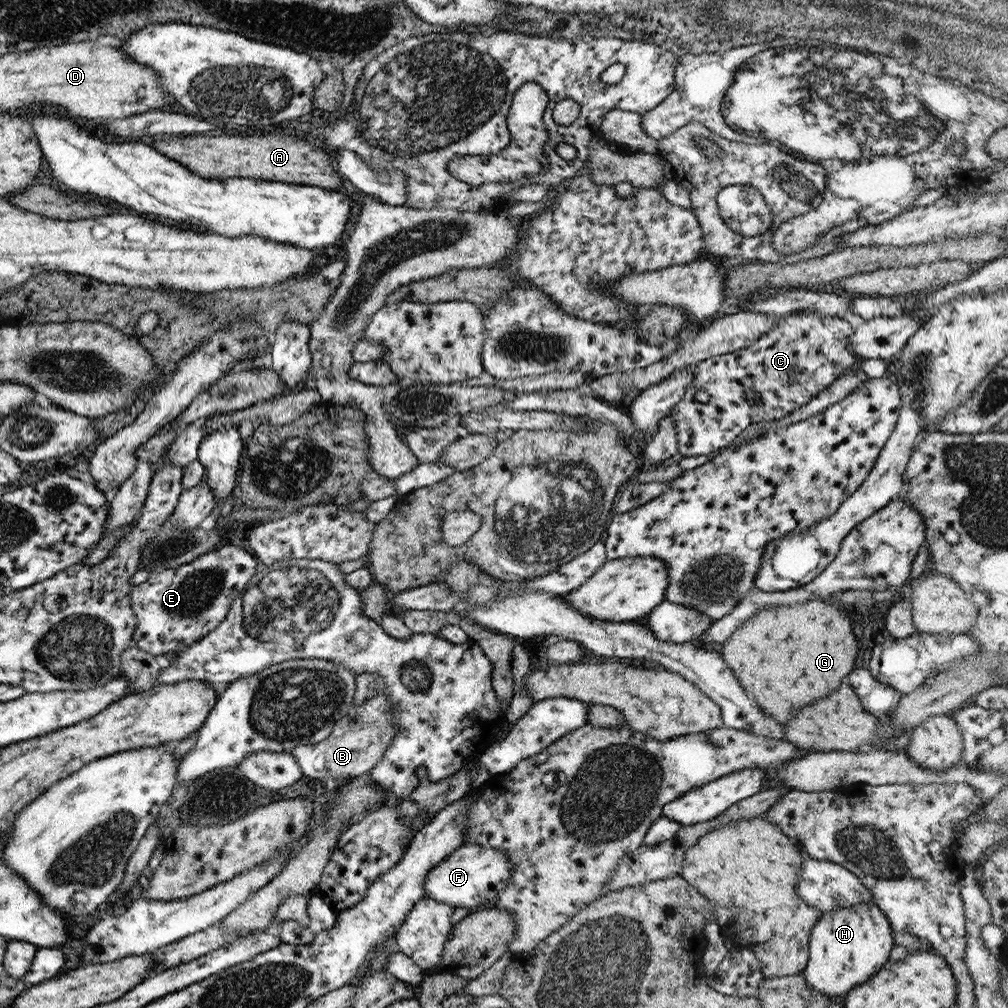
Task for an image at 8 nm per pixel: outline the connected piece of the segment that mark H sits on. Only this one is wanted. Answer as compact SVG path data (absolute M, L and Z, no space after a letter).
M860 902L855 906L822 912L817 924L813 925L808 938L808 960L802 971L805 983L817 993L828 998L846 995L851 989L861 985L876 974L888 962L889 952L893 949L893 930L886 916L872 902Z

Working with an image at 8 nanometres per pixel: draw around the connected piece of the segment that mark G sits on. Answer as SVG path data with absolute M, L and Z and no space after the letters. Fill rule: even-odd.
M810 598L805 602L799 604L779 604L774 606L766 606L761 611L757 611L753 617L747 619L745 623L741 623L729 638L718 647L719 655L724 660L724 663L732 671L734 676L738 679L746 695L751 699L756 700L761 712L764 712L767 716L770 716L775 722L783 725L788 720L791 720L797 712L799 712L804 706L807 706L810 702L817 700L818 698L824 698L830 692L833 692L849 674L849 671L854 667L856 658L856 652L858 651L858 642L853 634L851 625L849 623L849 616L847 610L843 610L837 606L831 606L825 600L819 600Z

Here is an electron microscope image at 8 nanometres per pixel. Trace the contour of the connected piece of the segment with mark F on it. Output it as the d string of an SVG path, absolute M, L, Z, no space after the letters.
M465 843L432 866L425 875L424 896L453 906L471 908L478 904L489 905L512 878L512 864L505 851L487 845Z

